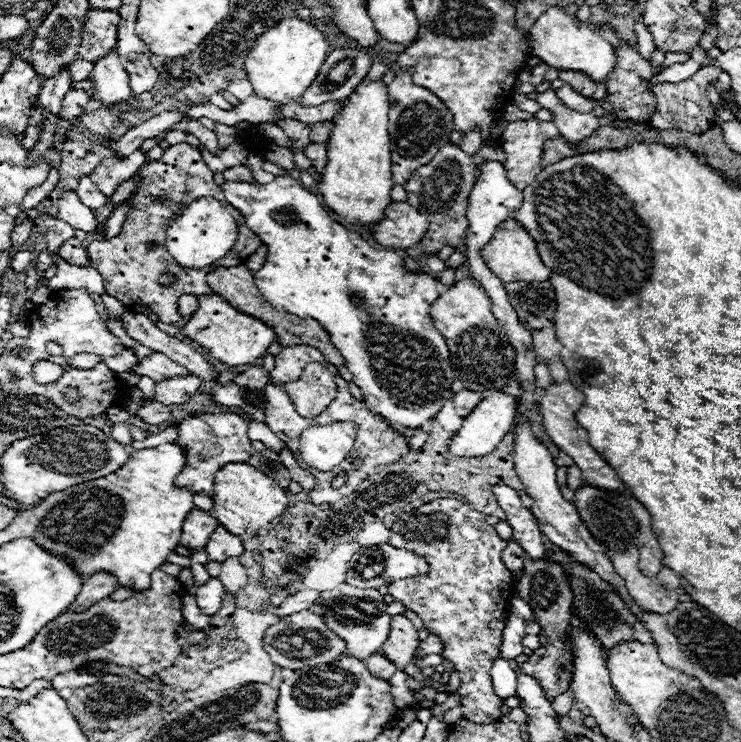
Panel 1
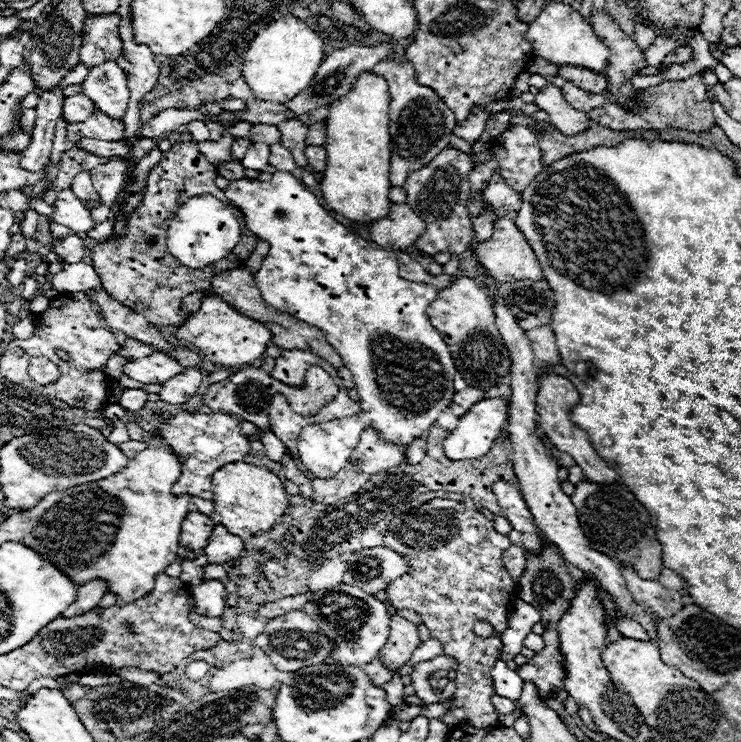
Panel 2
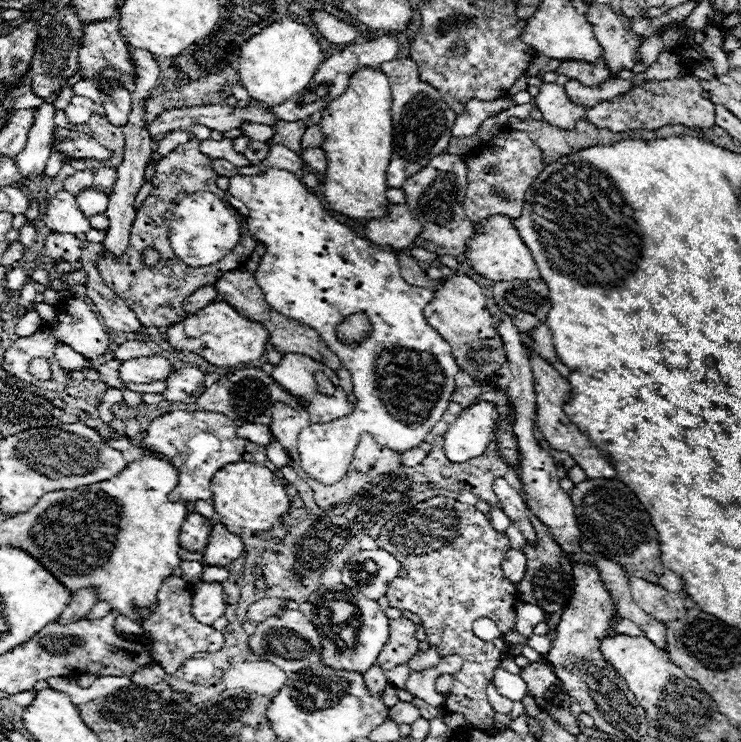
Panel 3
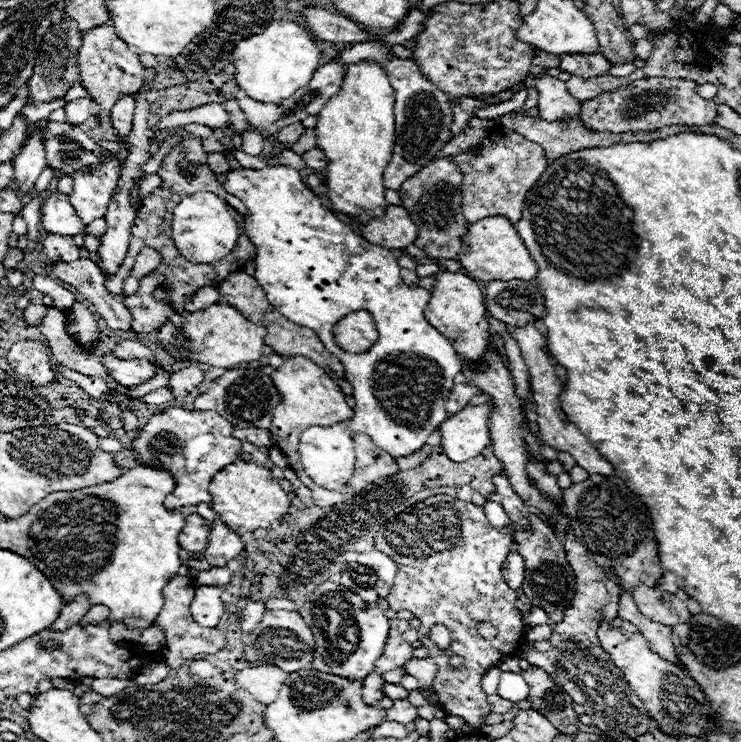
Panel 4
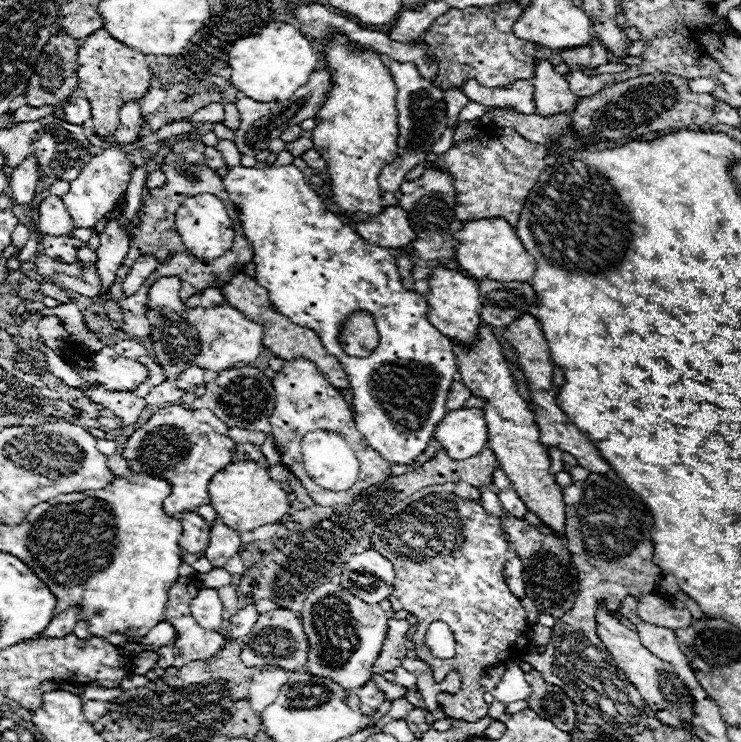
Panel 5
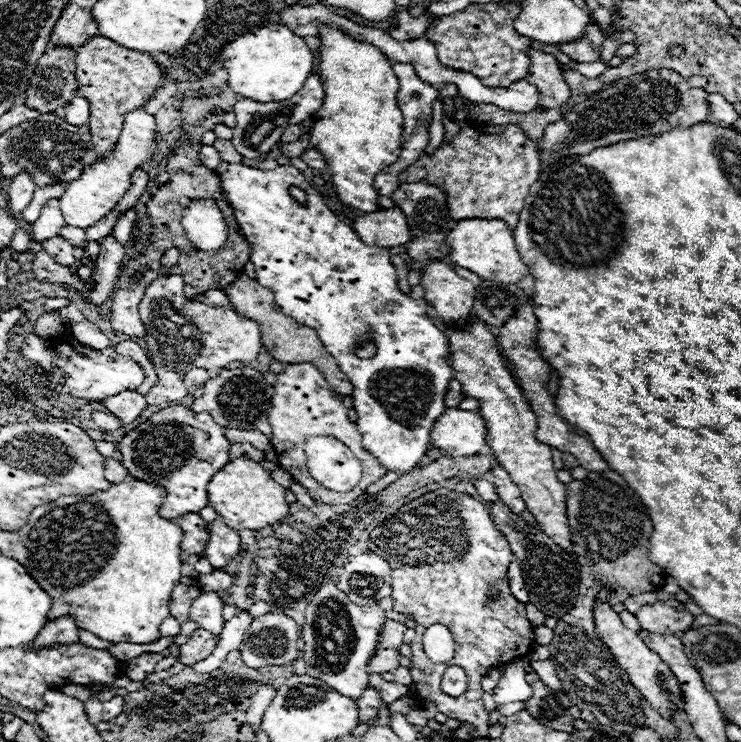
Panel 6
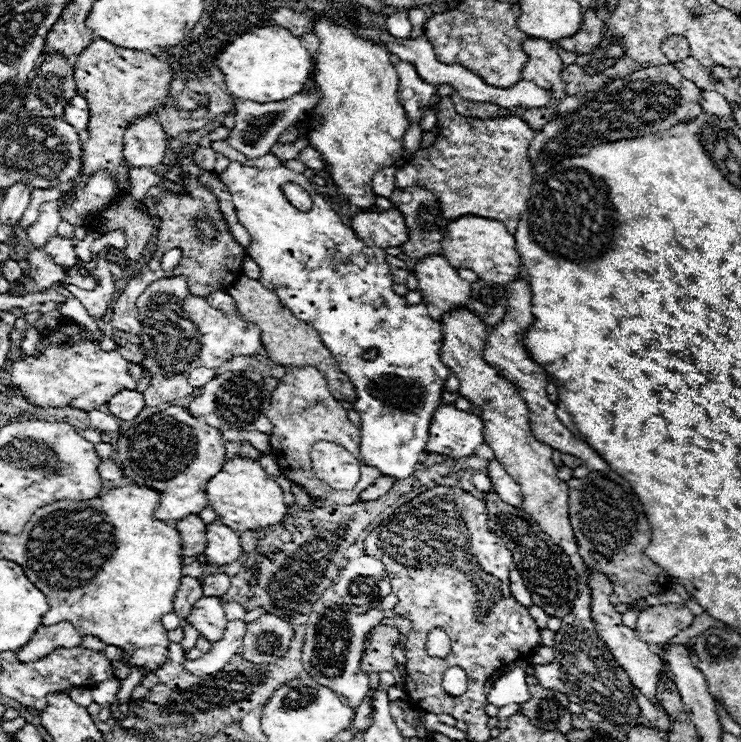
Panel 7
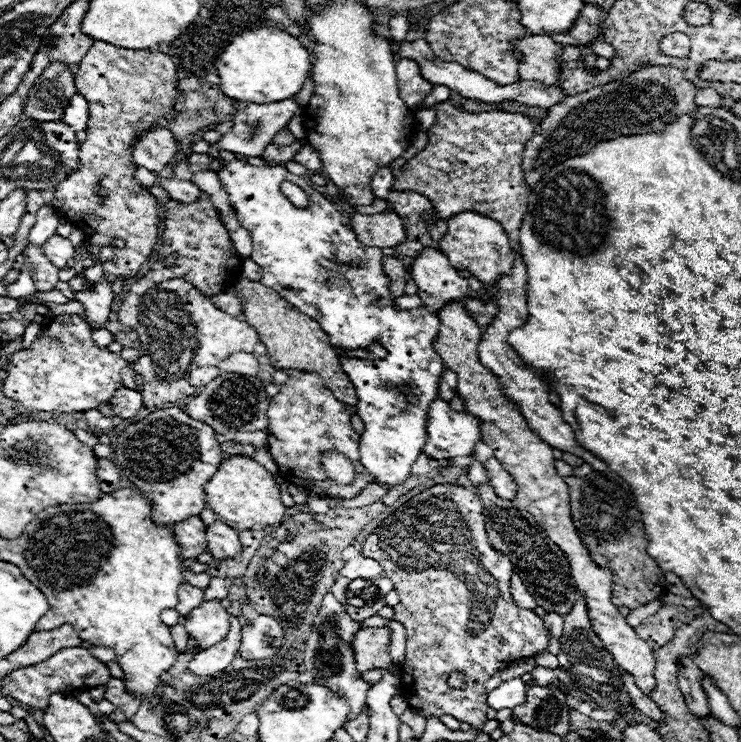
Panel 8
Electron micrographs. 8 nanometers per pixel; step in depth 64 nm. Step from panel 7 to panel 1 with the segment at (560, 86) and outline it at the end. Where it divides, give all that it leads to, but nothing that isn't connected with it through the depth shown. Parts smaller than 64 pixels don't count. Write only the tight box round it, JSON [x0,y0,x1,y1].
[536,90,602,142]

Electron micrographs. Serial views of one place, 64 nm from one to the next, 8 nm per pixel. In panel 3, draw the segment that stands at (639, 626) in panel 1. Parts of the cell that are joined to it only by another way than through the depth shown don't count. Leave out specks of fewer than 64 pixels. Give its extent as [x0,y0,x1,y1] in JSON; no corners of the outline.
[614,618,645,636]

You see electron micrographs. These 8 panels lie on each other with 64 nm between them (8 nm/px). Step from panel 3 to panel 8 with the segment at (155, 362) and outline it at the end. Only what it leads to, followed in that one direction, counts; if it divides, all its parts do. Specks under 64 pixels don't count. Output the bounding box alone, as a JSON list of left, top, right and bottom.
[4,314,128,412]

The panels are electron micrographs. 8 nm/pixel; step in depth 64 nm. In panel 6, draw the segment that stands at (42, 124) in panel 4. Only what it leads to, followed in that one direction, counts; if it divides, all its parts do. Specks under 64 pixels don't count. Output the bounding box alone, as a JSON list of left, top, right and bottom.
[8,174,36,214]

